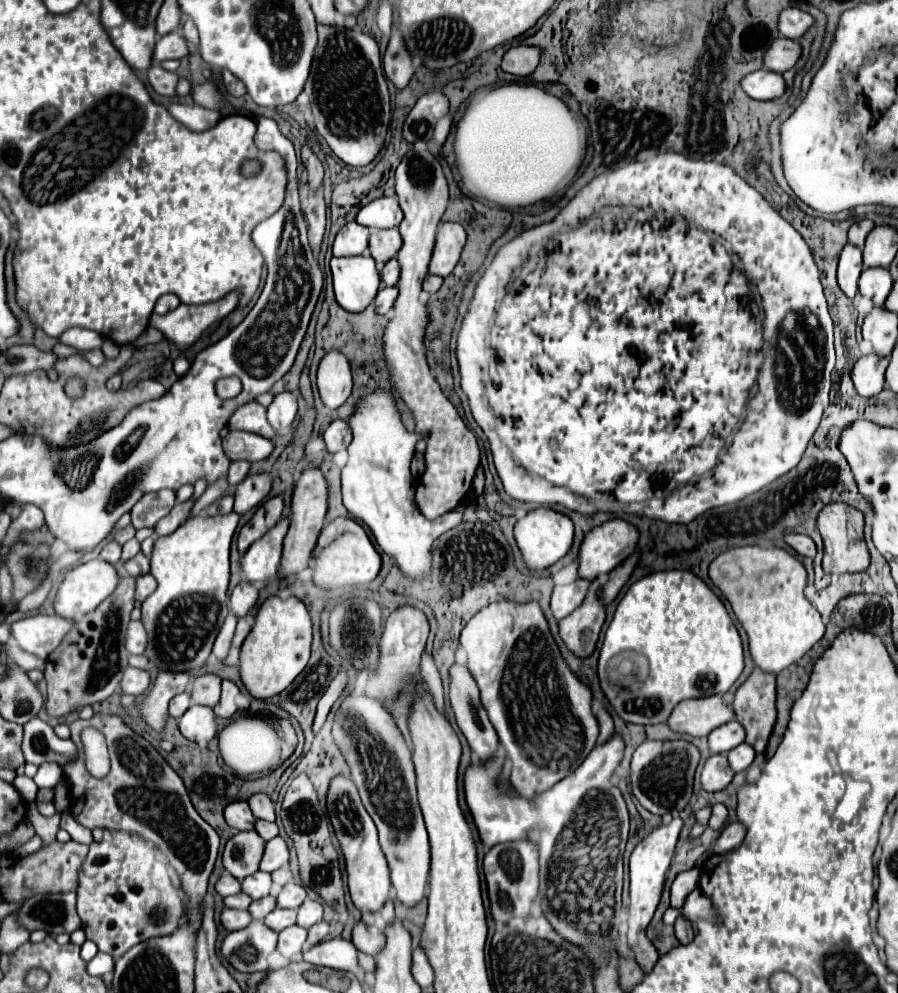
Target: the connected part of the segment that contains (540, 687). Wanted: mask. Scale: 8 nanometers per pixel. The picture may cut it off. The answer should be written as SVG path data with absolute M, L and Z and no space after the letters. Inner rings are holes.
M498 600L488 604L464 626L460 646L466 652L468 670L480 686L482 704L490 722L496 728L500 742L506 746L512 762L510 782L518 792L522 792L524 798L534 800L578 768L578 764L582 764L594 748L598 738L598 720L592 714L592 692L562 658L538 602L516 604L510 600Z

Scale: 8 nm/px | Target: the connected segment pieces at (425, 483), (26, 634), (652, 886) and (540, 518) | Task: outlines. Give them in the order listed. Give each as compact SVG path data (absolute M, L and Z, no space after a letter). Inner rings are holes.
M408 150L404 154L402 162L396 168L396 186L394 188L396 188L396 196L400 200L400 208L404 212L404 220L400 224L400 234L402 234L404 244L398 252L398 262L400 262L400 268L402 268L402 274L400 274L400 280L398 280L400 296L398 296L394 308L392 308L390 324L386 326L386 332L384 332L384 354L386 354L388 366L390 366L394 390L402 396L402 400L414 412L416 430L428 434L428 438L426 438L426 444L428 444L428 448L426 448L426 472L422 474L422 478L416 486L416 506L418 506L422 516L426 516L428 520L434 520L434 518L442 516L444 512L456 508L458 502L462 502L464 496L468 494L468 490L472 486L474 472L480 464L480 448L478 448L474 432L466 428L466 424L462 422L462 418L456 412L456 408L452 406L452 402L442 394L438 382L430 374L430 368L428 368L424 352L422 352L422 338L424 338L424 326L428 322L428 314L426 314L426 306L420 302L420 292L422 292L422 280L428 274L428 262L430 262L432 248L434 248L436 228L438 228L438 222L440 222L440 218L446 210L446 204L448 204L446 176L442 172L442 166L436 160L436 156L432 156L428 150L424 150L424 152Z
M36 614L12 624L12 636L18 646L26 652L40 656L42 660L64 640L64 636L74 628L74 620L62 618L58 614L46 616Z
M674 818L670 824L660 826L656 830L652 830L632 852L630 856L630 910L628 910L628 944L636 956L636 962L640 964L640 968L648 974L656 960L658 960L658 952L656 948L650 944L650 940L646 938L646 926L650 924L652 916L656 911L656 906L660 902L662 896L662 888L664 888L664 878L666 872L670 868L670 860L674 856L674 848L678 842L678 834L682 828L682 820Z
M536 508L536 510L530 510L524 518L520 518L516 522L514 536L516 536L518 548L522 550L522 556L528 564L528 568L544 570L548 566L552 566L556 560L560 560L570 550L572 538L574 538L574 524L562 512L556 512L552 508Z

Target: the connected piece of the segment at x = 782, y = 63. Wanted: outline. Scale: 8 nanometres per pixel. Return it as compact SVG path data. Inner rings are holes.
M776 38L764 56L764 66L772 72L782 74L798 62L800 54L802 54L802 46L796 40Z

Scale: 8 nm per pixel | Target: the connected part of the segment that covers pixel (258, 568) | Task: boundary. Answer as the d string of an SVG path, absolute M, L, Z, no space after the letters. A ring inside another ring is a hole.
M282 518L242 556L242 570L250 582L264 582L276 576L282 556L282 540L288 532L290 518Z

